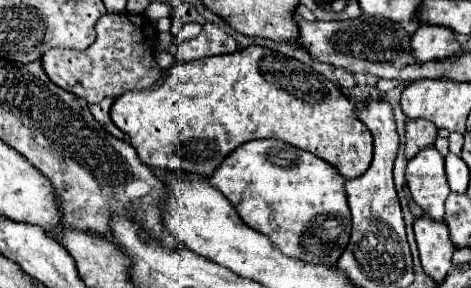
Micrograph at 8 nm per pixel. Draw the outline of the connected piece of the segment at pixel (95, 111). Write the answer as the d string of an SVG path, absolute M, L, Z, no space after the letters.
M104 99L102 103L98 103L98 105L90 105L90 111L92 111L92 115L94 115L94 119L98 121L98 123L102 123L104 125L104 129L110 133L110 135L114 135L114 137L118 137L118 139L124 139L124 133L112 123L112 119L110 119L110 107L112 107L112 101L114 99Z

